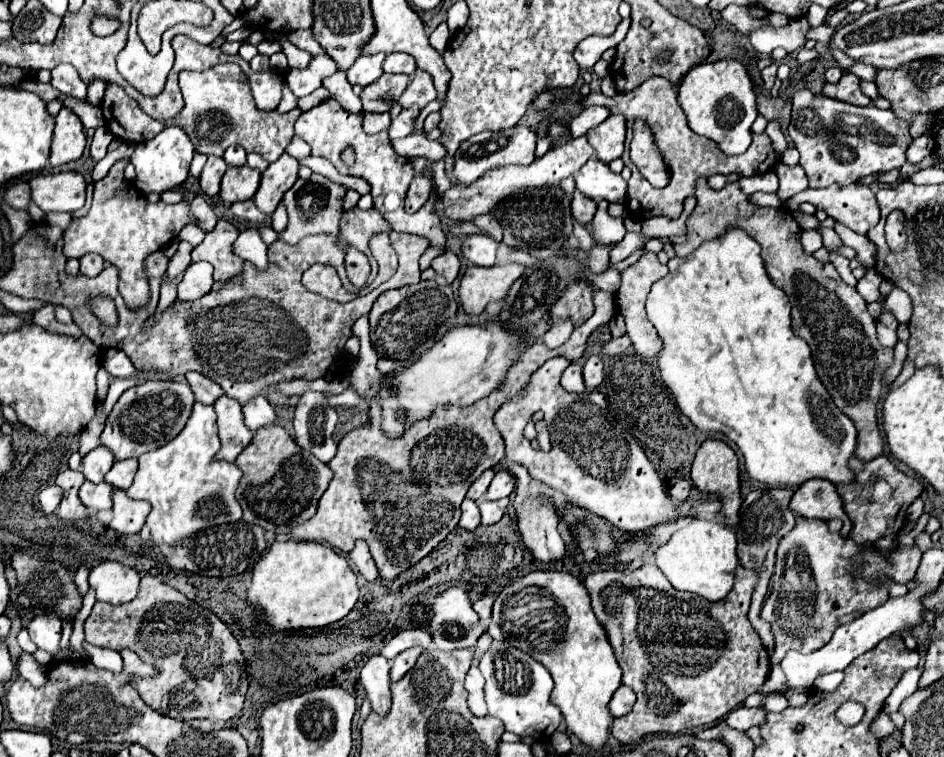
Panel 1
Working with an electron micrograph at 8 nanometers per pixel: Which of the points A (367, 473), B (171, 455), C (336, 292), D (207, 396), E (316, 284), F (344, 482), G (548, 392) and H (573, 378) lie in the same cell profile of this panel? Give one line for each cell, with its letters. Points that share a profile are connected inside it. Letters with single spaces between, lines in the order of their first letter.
A F
B
C E
D
G
H

